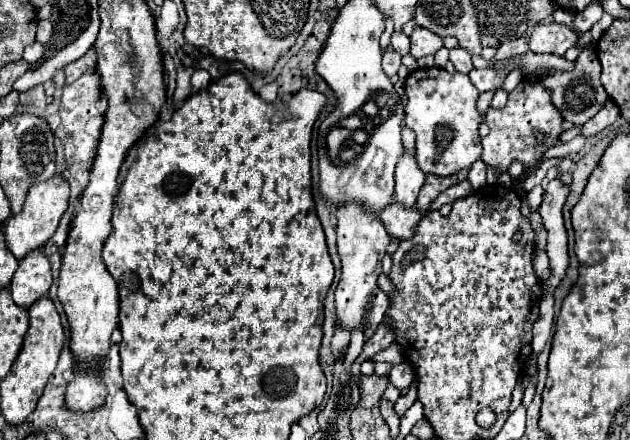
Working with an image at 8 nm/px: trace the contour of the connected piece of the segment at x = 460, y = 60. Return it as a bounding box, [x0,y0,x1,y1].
[449,47,473,73]

